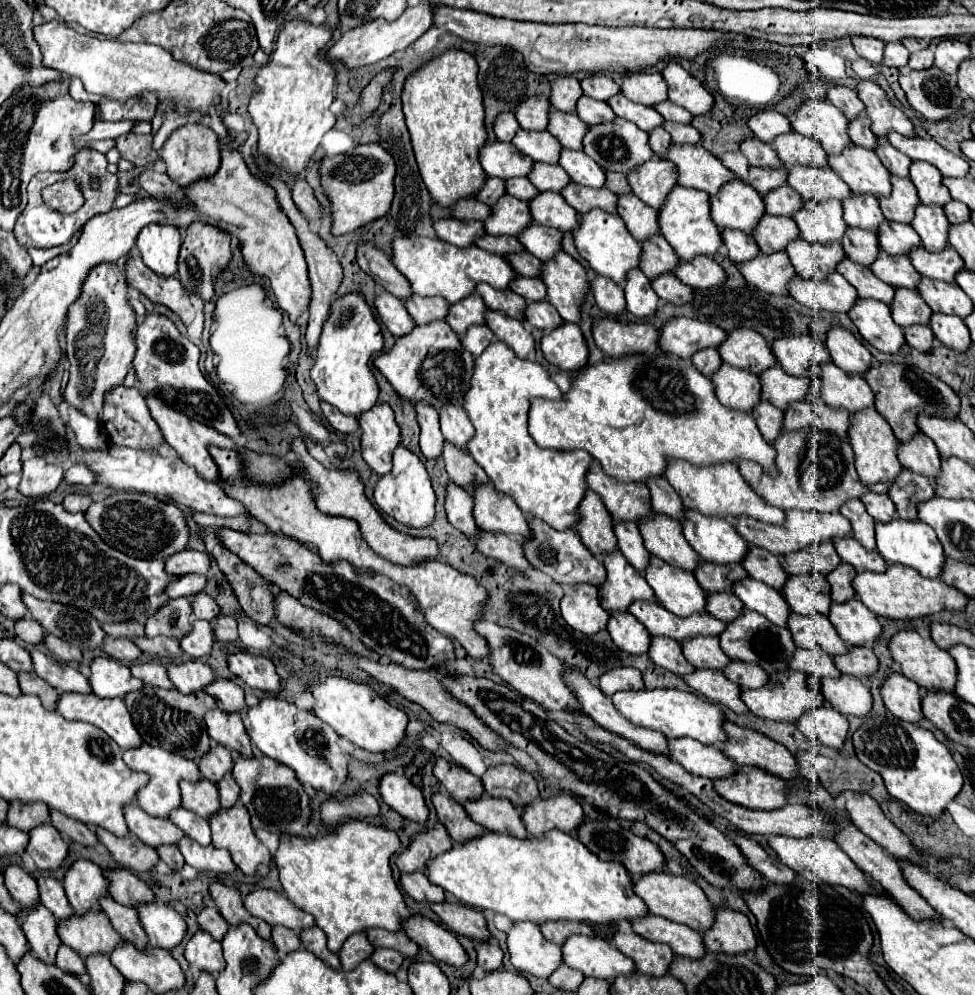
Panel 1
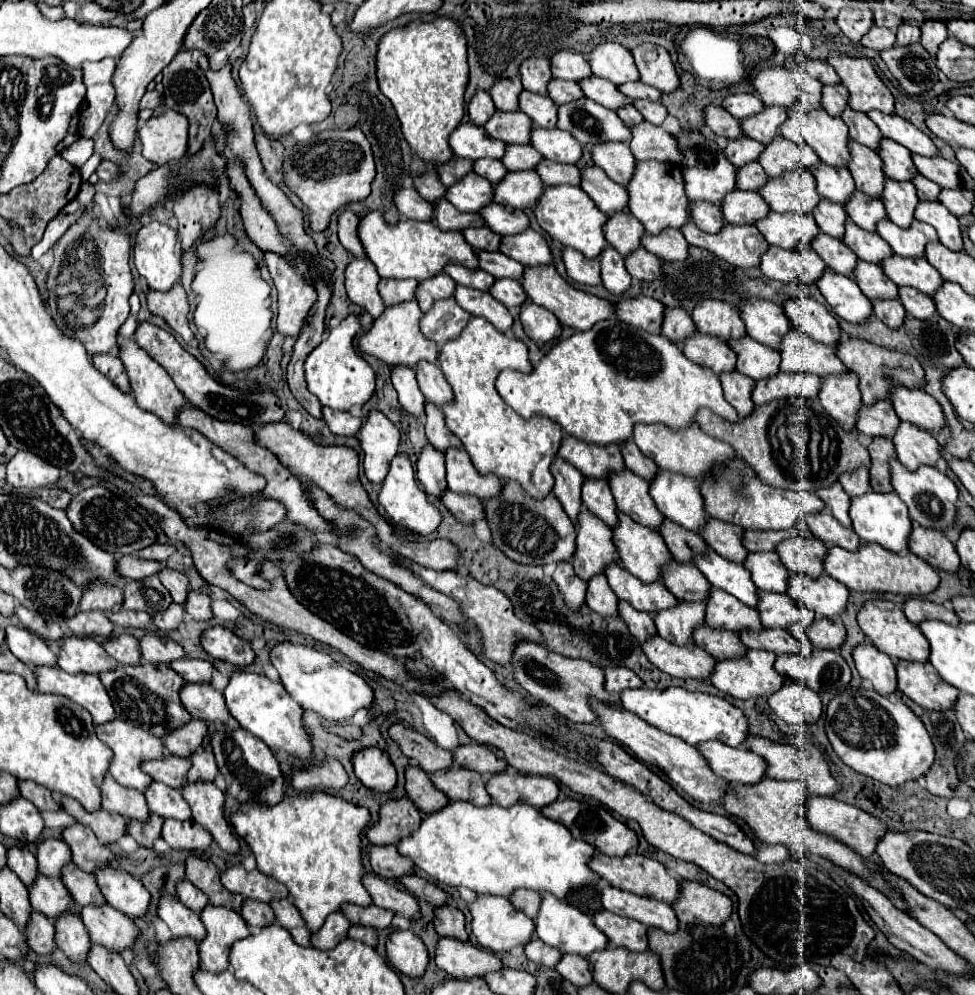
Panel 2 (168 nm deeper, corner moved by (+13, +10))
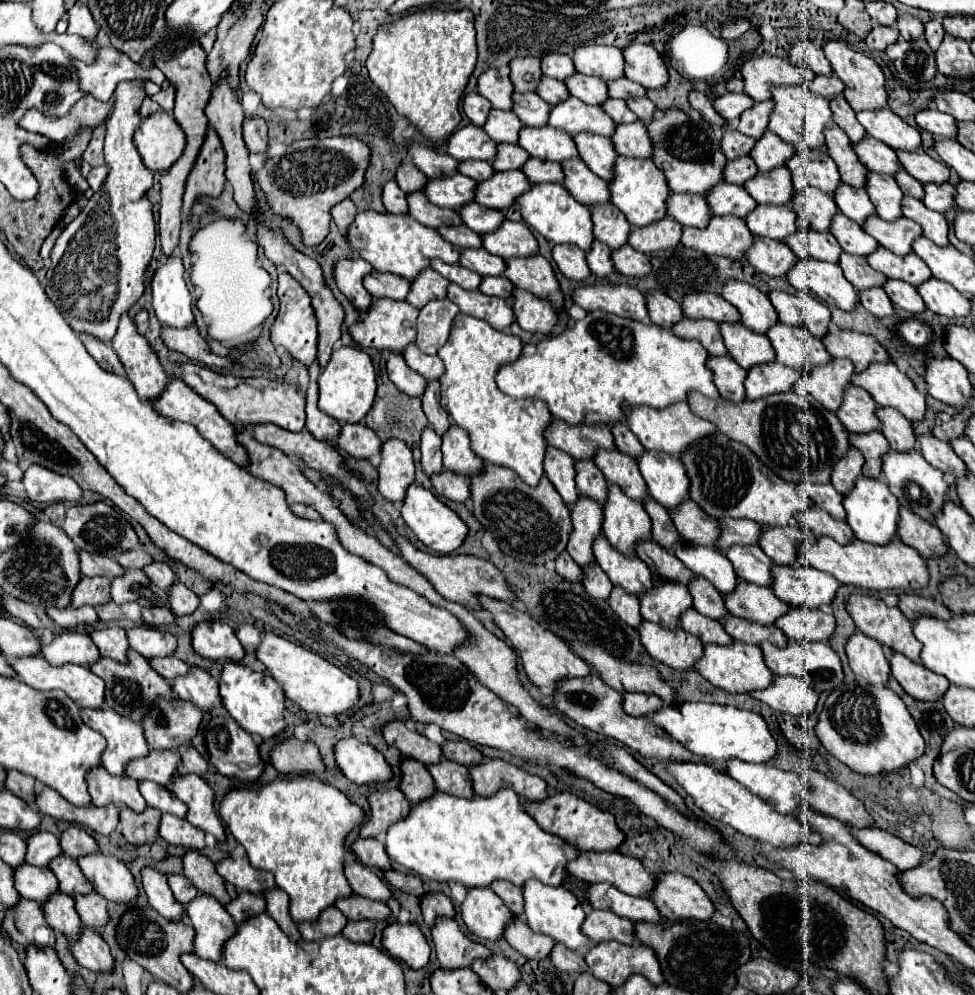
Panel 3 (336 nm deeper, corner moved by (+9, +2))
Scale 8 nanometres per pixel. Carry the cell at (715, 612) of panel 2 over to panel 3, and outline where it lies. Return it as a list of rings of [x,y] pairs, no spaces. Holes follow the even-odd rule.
[[[696,577],[690,585],[690,595],[694,597],[694,609],[714,621],[720,621],[724,617],[730,615],[730,611],[726,611],[726,605],[724,605],[724,597],[722,593],[718,593],[714,589],[714,585],[710,585],[706,579],[702,577]]]

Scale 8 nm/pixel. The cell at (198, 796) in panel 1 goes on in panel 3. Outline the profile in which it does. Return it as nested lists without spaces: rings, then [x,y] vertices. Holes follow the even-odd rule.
[[[150,751],[150,755],[130,761],[126,767],[126,775],[130,775],[136,781],[148,779],[166,787],[174,781],[178,761],[178,751]]]

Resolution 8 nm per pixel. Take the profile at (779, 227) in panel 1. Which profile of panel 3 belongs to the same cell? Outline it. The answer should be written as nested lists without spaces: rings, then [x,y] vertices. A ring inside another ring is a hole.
[[[722,181],[718,189],[712,189],[706,201],[714,215],[734,215],[740,219],[746,219],[746,213],[758,205],[742,185],[728,185],[726,181]]]

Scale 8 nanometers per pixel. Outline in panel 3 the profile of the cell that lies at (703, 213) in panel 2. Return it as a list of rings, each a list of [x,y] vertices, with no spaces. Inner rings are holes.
[[[684,193],[684,195],[670,195],[668,201],[668,215],[672,215],[684,227],[704,229],[710,223],[710,205],[704,197]]]

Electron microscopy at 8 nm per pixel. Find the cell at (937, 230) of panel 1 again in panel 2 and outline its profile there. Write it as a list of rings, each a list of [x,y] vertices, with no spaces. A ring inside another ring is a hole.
[[[886,179],[882,203],[892,223],[896,223],[898,227],[910,227],[910,221],[914,221],[914,205],[918,203],[916,189],[910,181]]]

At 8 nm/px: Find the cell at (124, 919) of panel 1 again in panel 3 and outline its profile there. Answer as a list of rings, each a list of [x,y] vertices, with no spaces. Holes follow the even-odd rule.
[[[60,855],[60,857],[52,859],[50,869],[58,877],[58,883],[60,883],[60,891],[62,893],[66,893],[70,897],[92,893],[94,887],[90,885],[90,881],[86,881],[84,873],[80,871],[80,865],[72,857]]]

